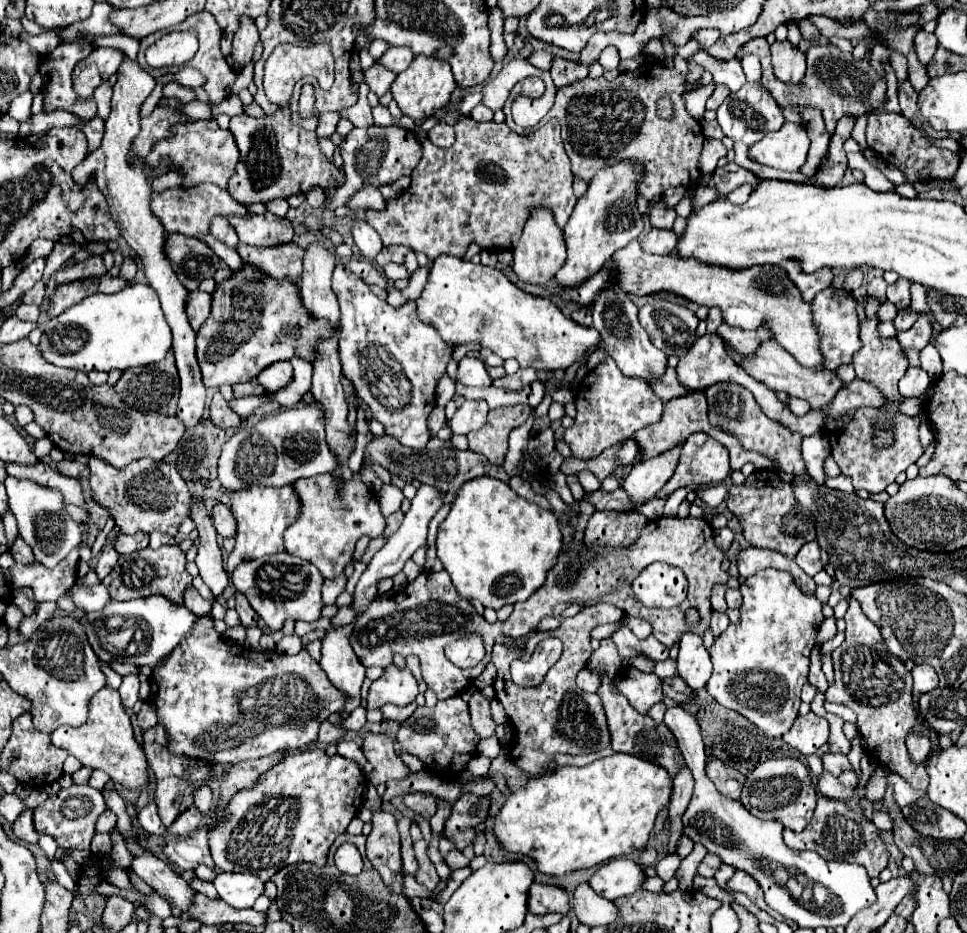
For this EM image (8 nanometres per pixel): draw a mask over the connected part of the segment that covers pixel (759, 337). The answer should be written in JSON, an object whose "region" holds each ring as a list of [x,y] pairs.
{"region":[[[720,324],[718,336],[740,356],[750,356],[758,350],[758,346],[762,342],[774,340],[772,332],[764,330],[764,326],[760,326],[760,330],[740,330],[740,328],[732,328],[728,324]]]}

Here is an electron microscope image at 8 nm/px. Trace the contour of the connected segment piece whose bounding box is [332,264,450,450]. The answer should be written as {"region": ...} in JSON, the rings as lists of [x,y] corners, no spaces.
{"region":[[[338,264],[334,268],[332,290],[340,304],[340,362],[344,366],[344,378],[352,384],[356,396],[364,400],[364,404],[372,410],[372,416],[384,426],[386,434],[404,446],[422,450],[430,440],[428,426],[424,440],[424,416],[428,420],[428,414],[436,406],[436,384],[446,370],[450,346],[446,346],[446,342],[432,326],[418,320],[414,302],[406,302],[400,310],[392,308],[388,302],[374,296],[356,274],[344,268],[344,264]]]}

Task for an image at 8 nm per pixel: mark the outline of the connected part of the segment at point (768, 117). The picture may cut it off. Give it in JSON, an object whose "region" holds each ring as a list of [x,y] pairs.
{"region":[[[746,82],[742,86],[742,90],[732,92],[718,108],[718,124],[720,124],[722,132],[728,138],[732,138],[734,142],[742,140],[744,144],[752,146],[760,138],[764,138],[768,132],[780,130],[780,126],[784,124],[784,116],[782,116],[782,108],[774,102],[770,92],[764,90],[764,86],[760,82]]]}

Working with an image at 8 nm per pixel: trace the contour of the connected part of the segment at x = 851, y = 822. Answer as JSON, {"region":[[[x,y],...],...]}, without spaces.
{"region":[[[824,796],[818,798],[812,822],[802,832],[784,830],[784,842],[794,850],[814,850],[828,860],[860,864],[868,870],[868,876],[878,876],[888,866],[888,856],[890,856],[882,840],[882,834],[872,824],[872,820],[860,816],[858,812],[852,812],[844,800],[832,800]]]}

